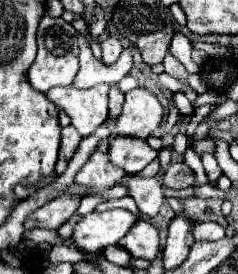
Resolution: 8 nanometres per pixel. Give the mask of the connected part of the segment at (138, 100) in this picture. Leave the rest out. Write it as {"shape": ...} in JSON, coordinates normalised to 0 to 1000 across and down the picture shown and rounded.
{"shape":[[[555,325],[529,339],[529,369],[513,383],[513,412],[496,420],[479,449],[471,500],[487,493],[529,493],[529,500],[580,500],[580,507],[622,507],[647,471],[681,449],[689,398],[664,369],[664,354],[605,325]]]}

